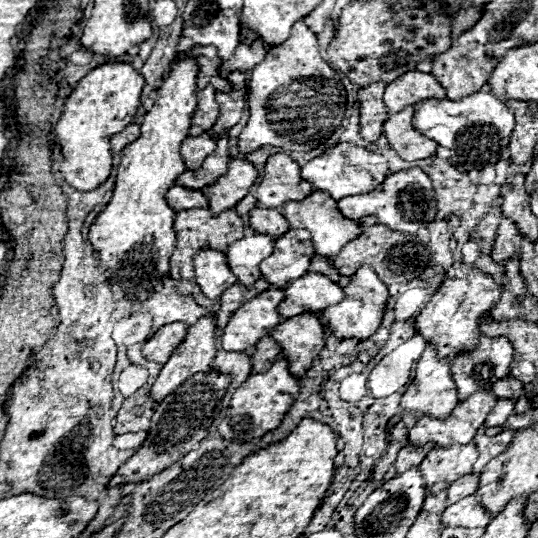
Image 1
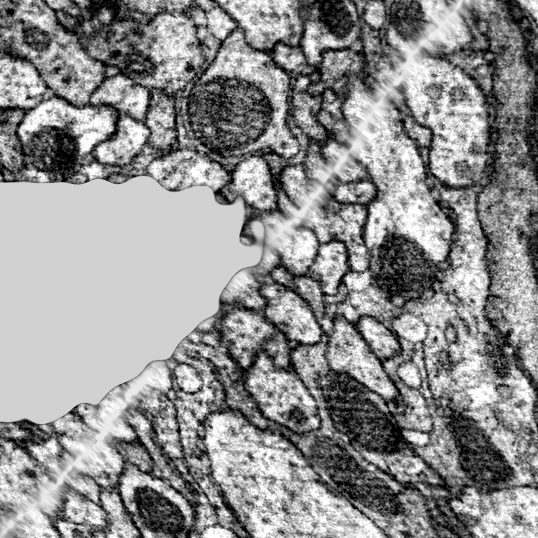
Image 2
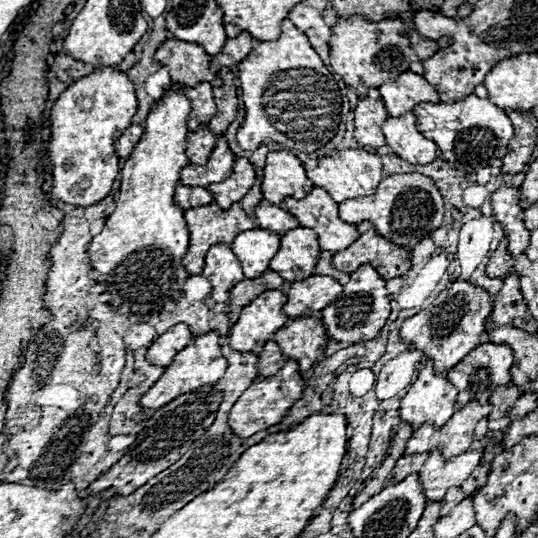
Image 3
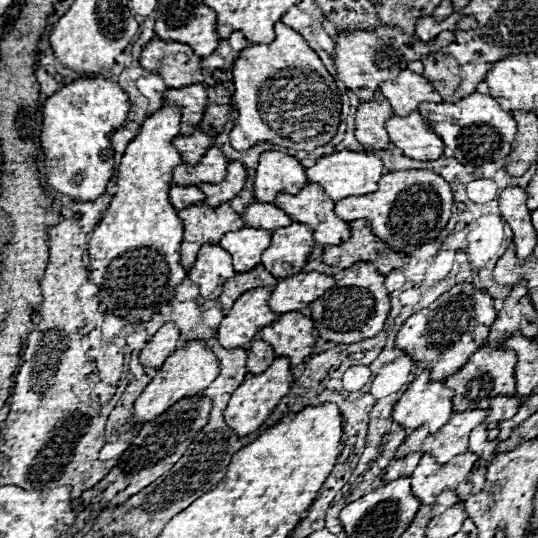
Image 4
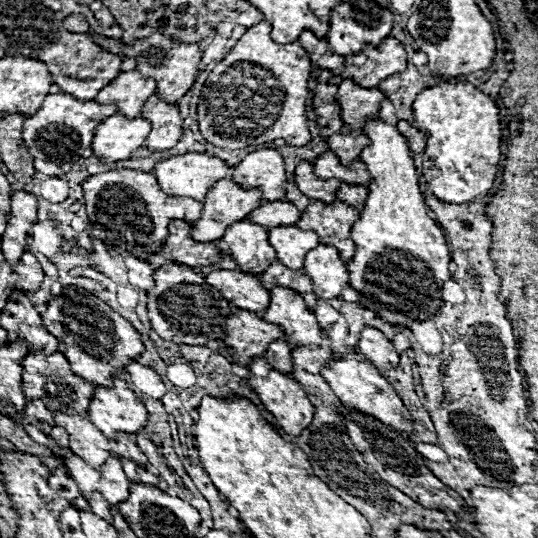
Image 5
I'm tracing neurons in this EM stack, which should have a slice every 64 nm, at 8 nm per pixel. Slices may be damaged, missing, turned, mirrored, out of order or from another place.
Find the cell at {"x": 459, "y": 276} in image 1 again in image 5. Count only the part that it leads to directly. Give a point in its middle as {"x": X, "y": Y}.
{"x": 98, "y": 341}

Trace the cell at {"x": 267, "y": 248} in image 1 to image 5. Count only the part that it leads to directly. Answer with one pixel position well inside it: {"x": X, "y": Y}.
{"x": 292, "y": 243}

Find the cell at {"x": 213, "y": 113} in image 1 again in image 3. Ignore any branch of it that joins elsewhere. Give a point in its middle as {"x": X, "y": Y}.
{"x": 202, "y": 108}

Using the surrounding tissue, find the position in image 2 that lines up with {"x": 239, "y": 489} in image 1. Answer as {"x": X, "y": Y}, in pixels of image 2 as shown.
{"x": 303, "y": 484}

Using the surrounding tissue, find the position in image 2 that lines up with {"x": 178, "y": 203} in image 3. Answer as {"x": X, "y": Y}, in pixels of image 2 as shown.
{"x": 370, "y": 197}

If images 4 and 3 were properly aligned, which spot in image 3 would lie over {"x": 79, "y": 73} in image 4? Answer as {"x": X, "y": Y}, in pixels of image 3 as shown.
{"x": 83, "y": 73}

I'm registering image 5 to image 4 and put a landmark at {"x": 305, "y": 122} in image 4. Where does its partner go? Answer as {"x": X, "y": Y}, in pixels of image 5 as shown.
{"x": 232, "y": 122}

